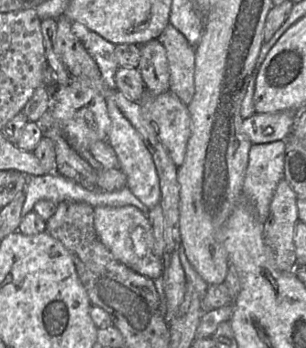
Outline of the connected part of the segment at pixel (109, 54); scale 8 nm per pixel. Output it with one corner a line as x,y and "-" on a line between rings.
91,30
82,44
97,63
106,86
116,89
115,74
119,64
115,55
115,44

